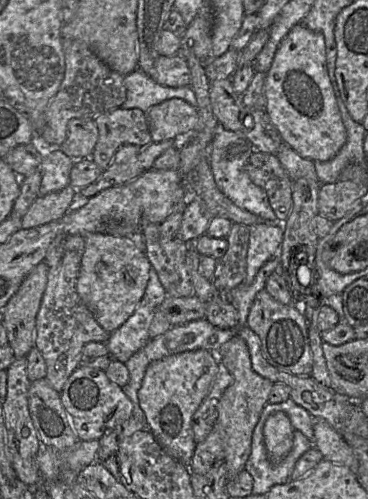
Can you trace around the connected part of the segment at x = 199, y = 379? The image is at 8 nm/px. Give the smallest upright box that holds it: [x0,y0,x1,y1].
[138,349,219,466]

